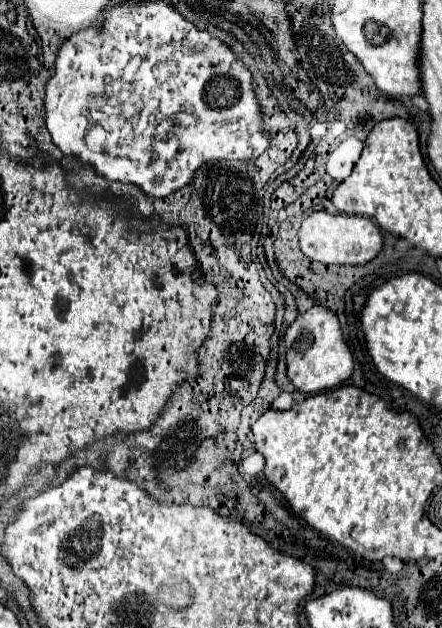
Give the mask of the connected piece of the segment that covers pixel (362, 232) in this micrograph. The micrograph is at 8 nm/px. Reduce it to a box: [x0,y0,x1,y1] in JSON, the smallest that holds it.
[299,211,383,265]

